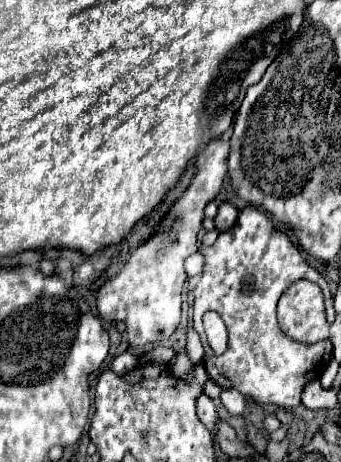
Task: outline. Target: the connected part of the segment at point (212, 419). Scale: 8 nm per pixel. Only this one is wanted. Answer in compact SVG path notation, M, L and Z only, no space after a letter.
M200 395L196 399L196 411L198 411L198 419L214 433L214 425L218 421L218 415L216 415L216 405L212 403L212 399L206 395Z

